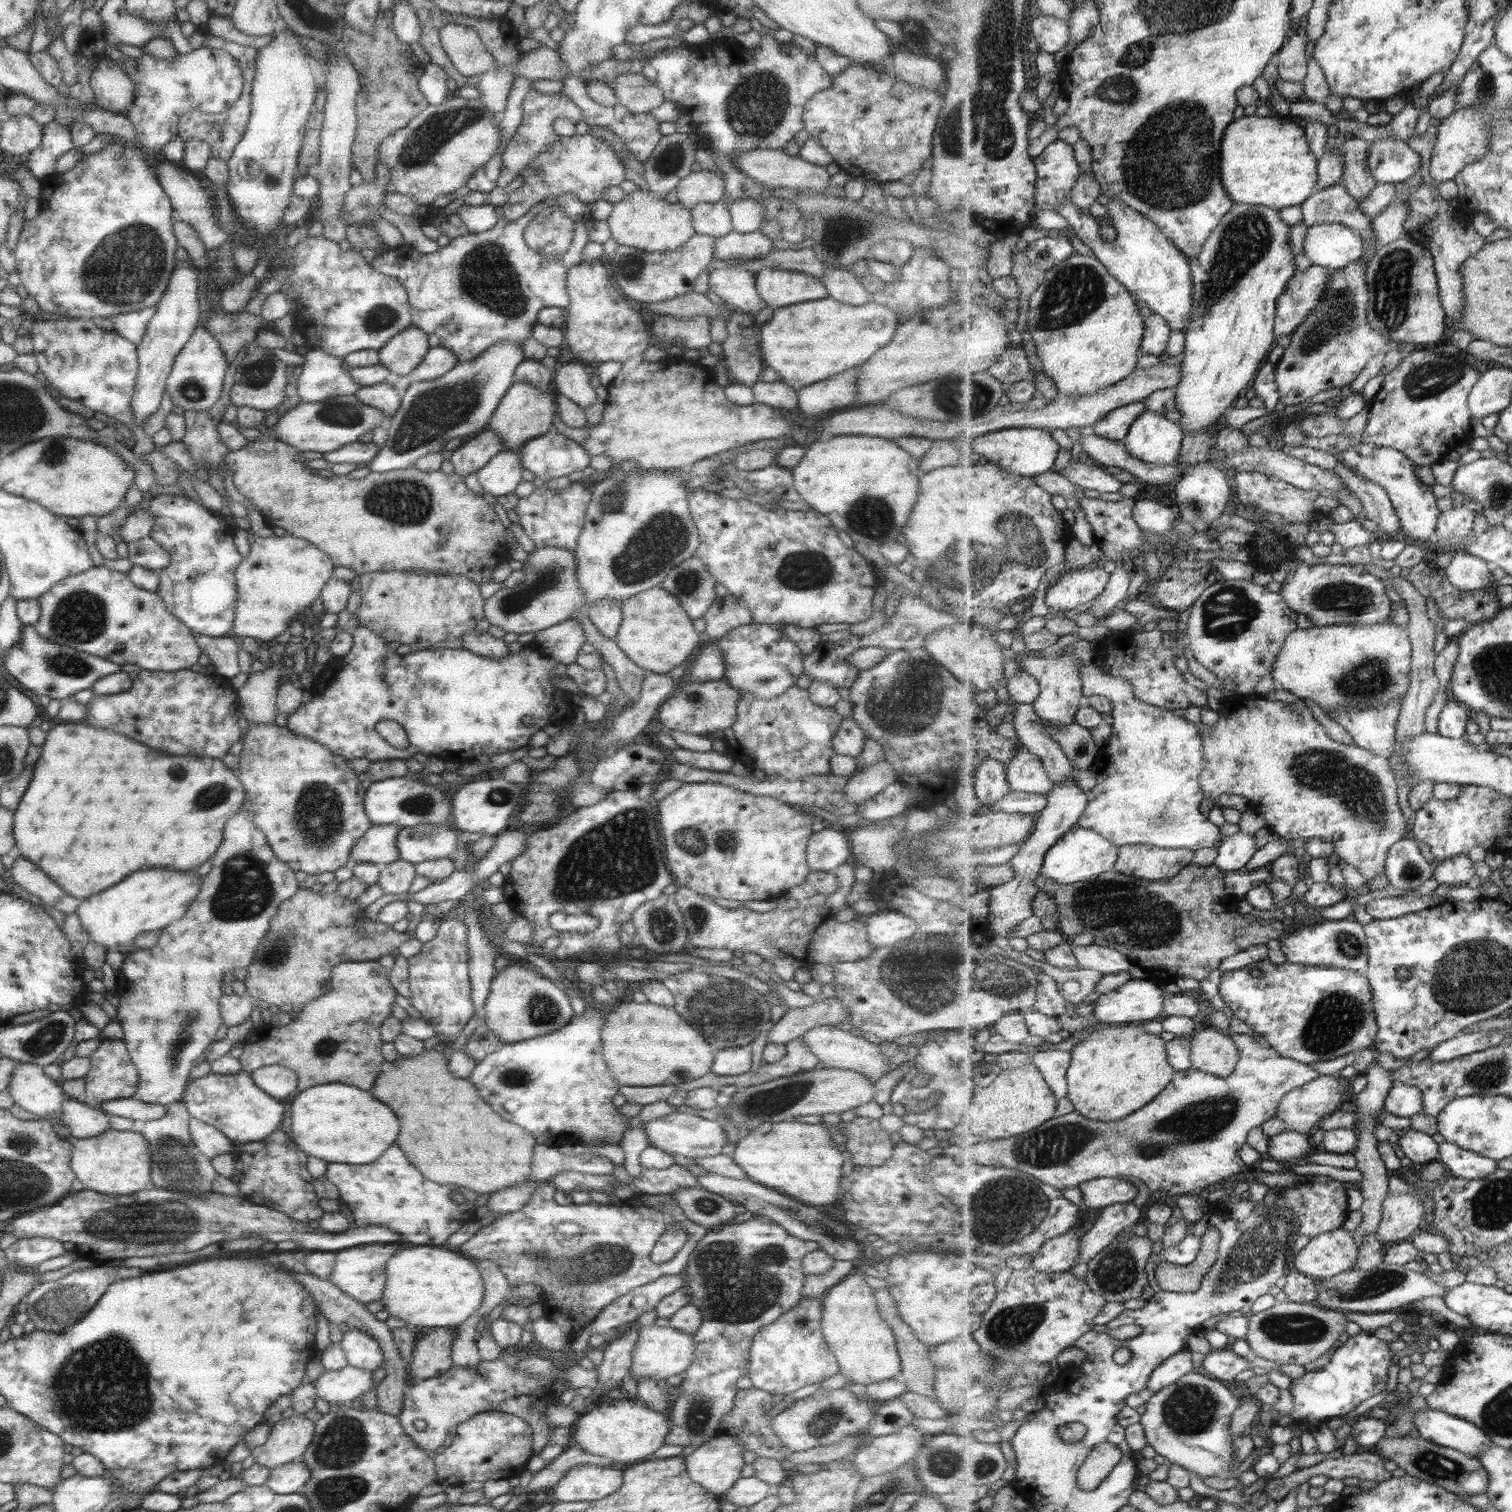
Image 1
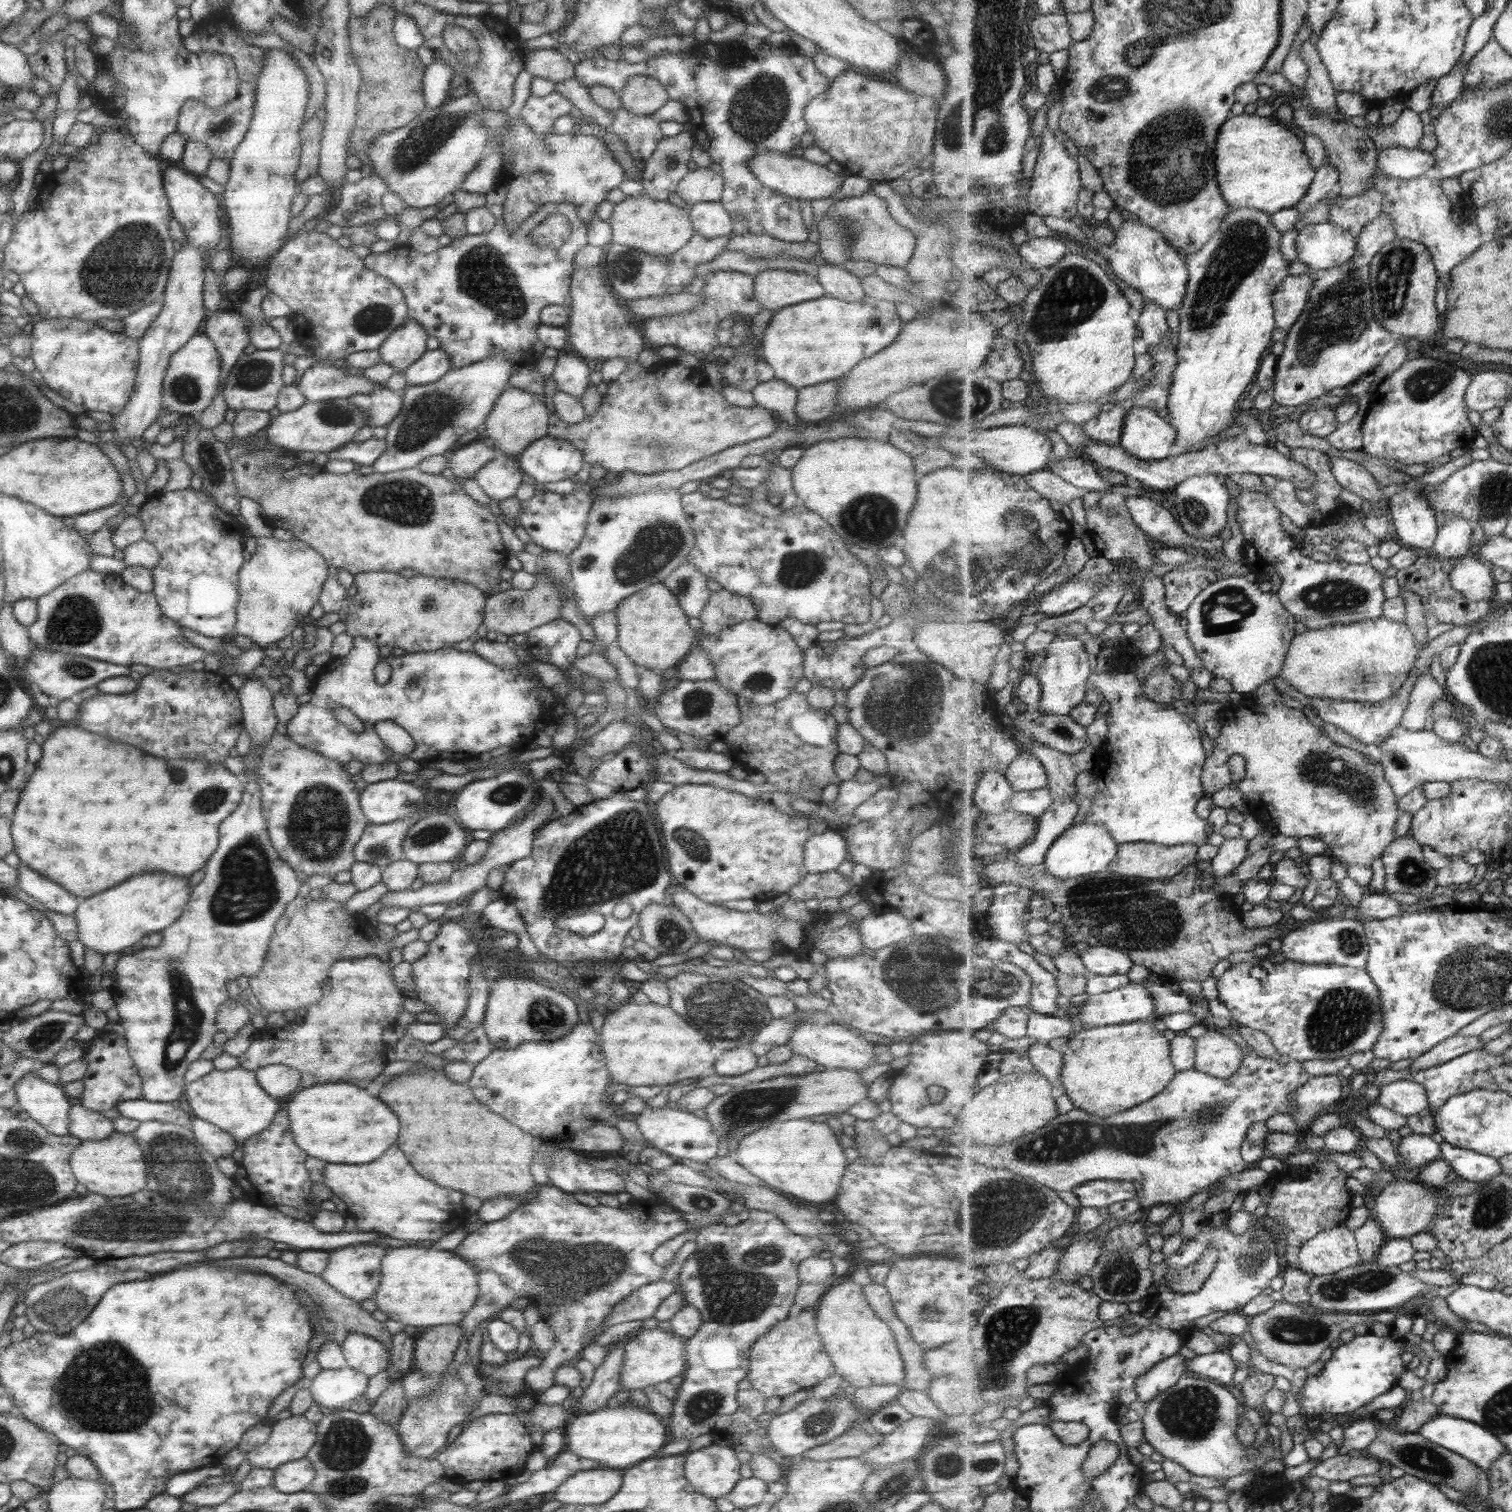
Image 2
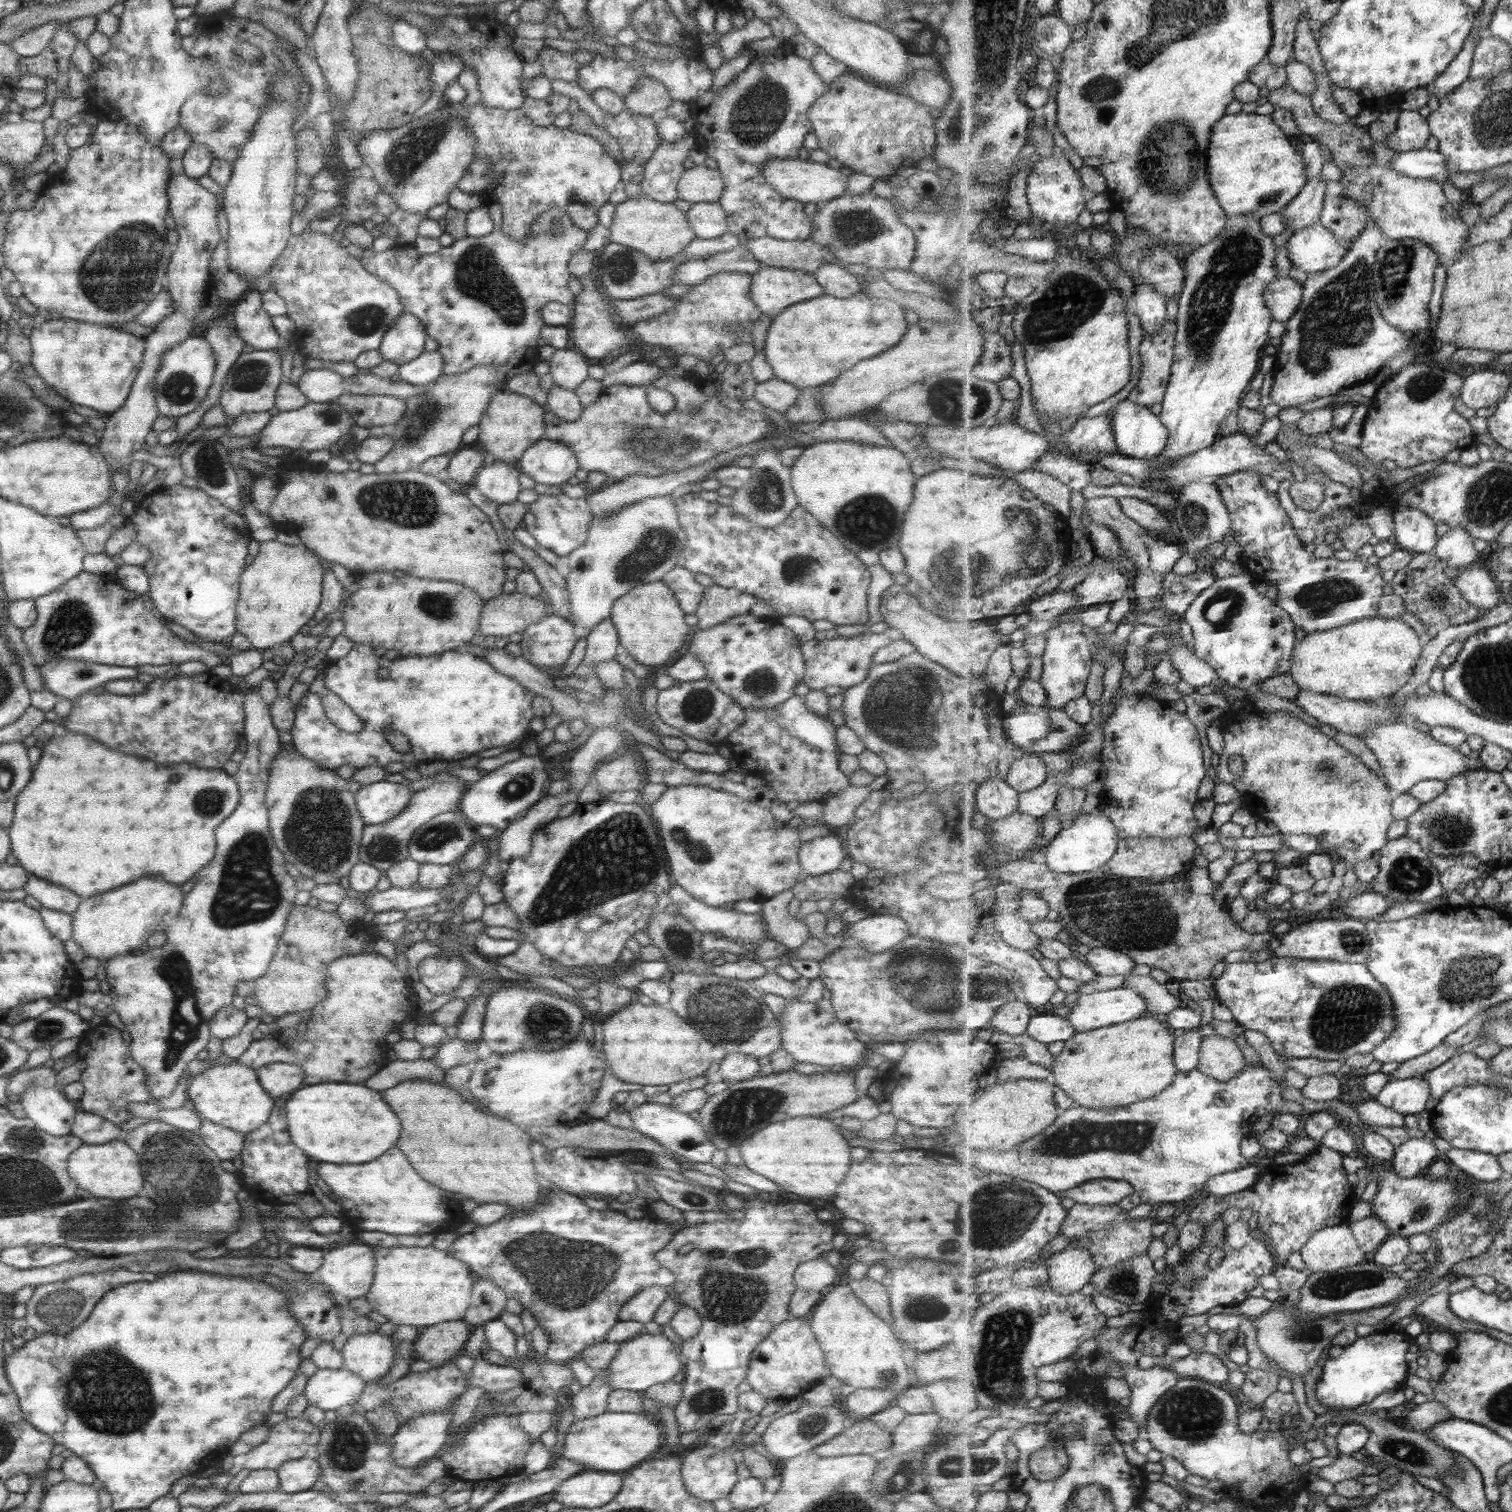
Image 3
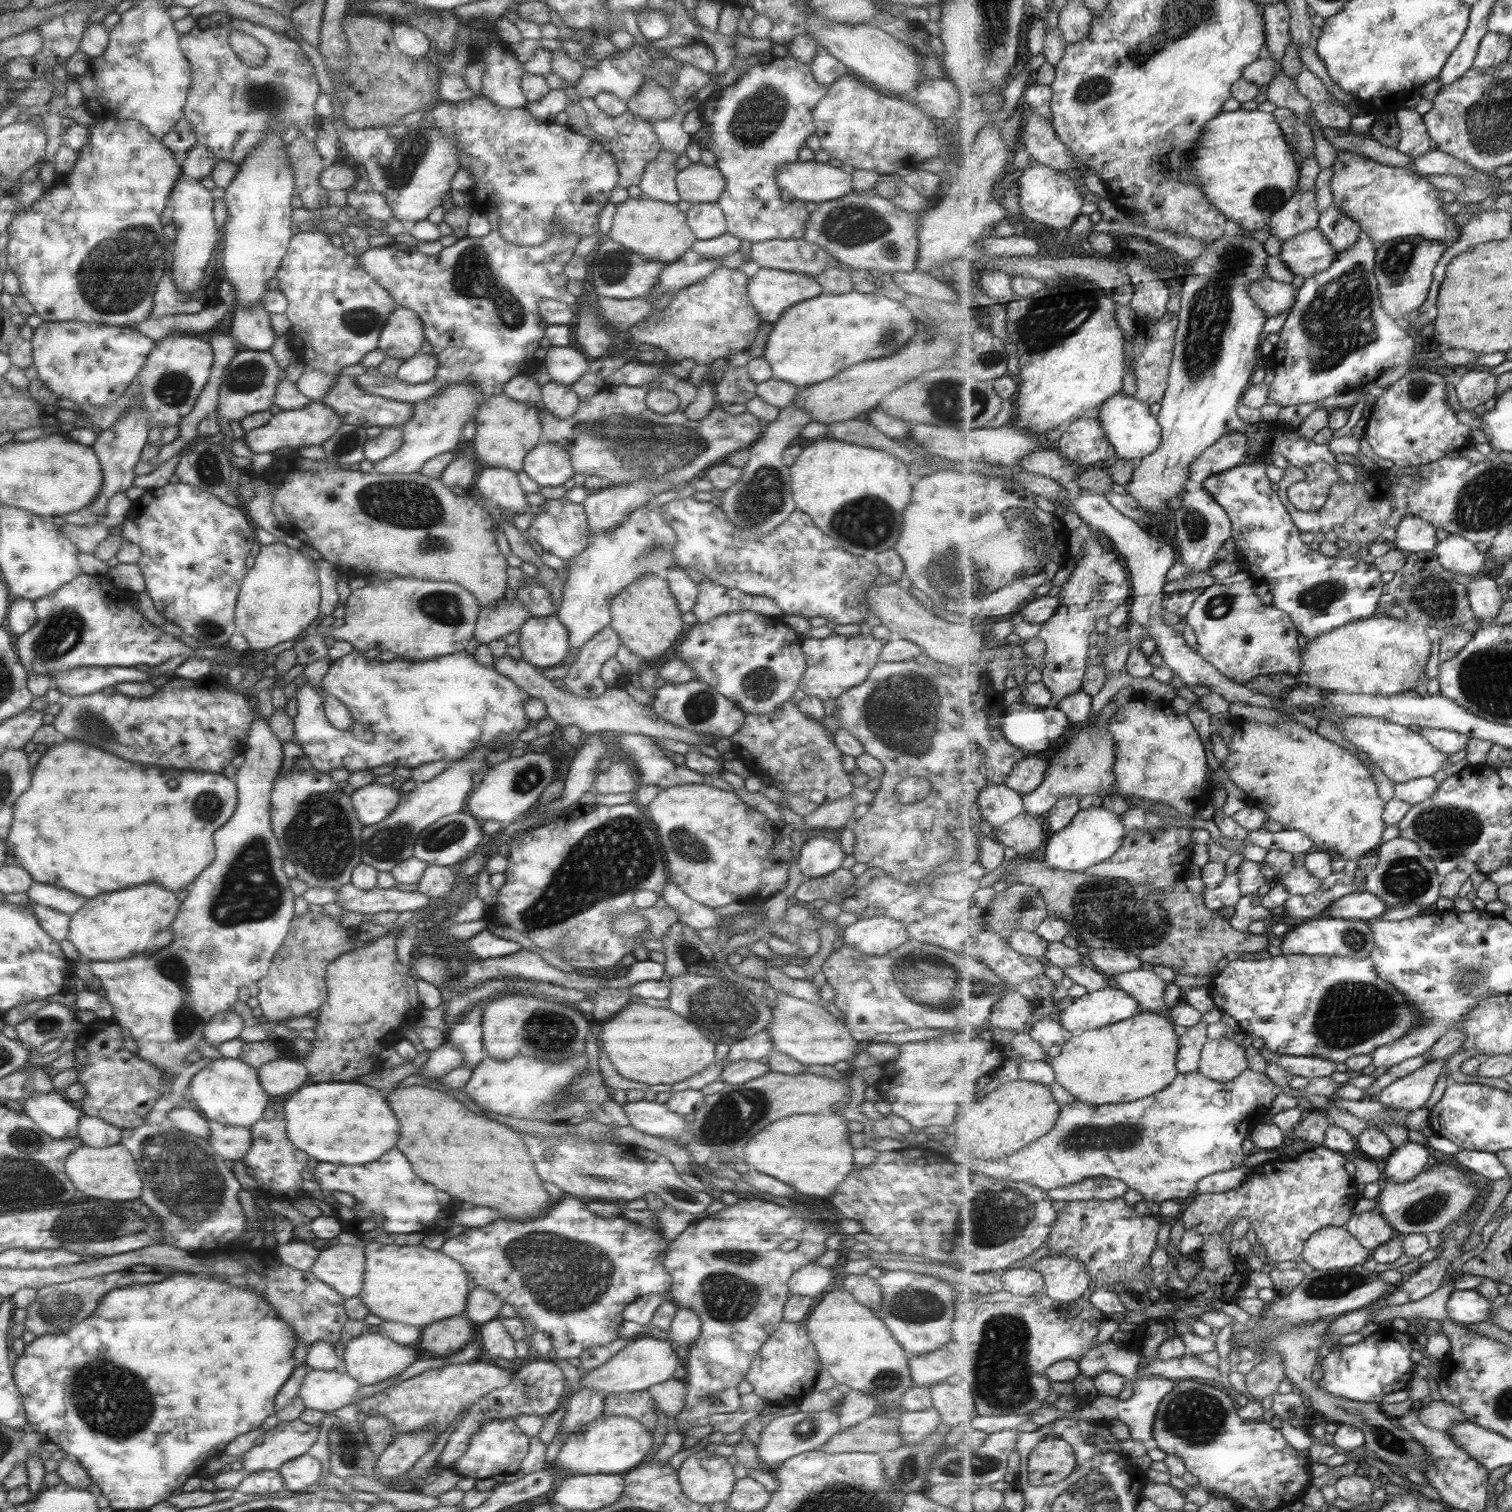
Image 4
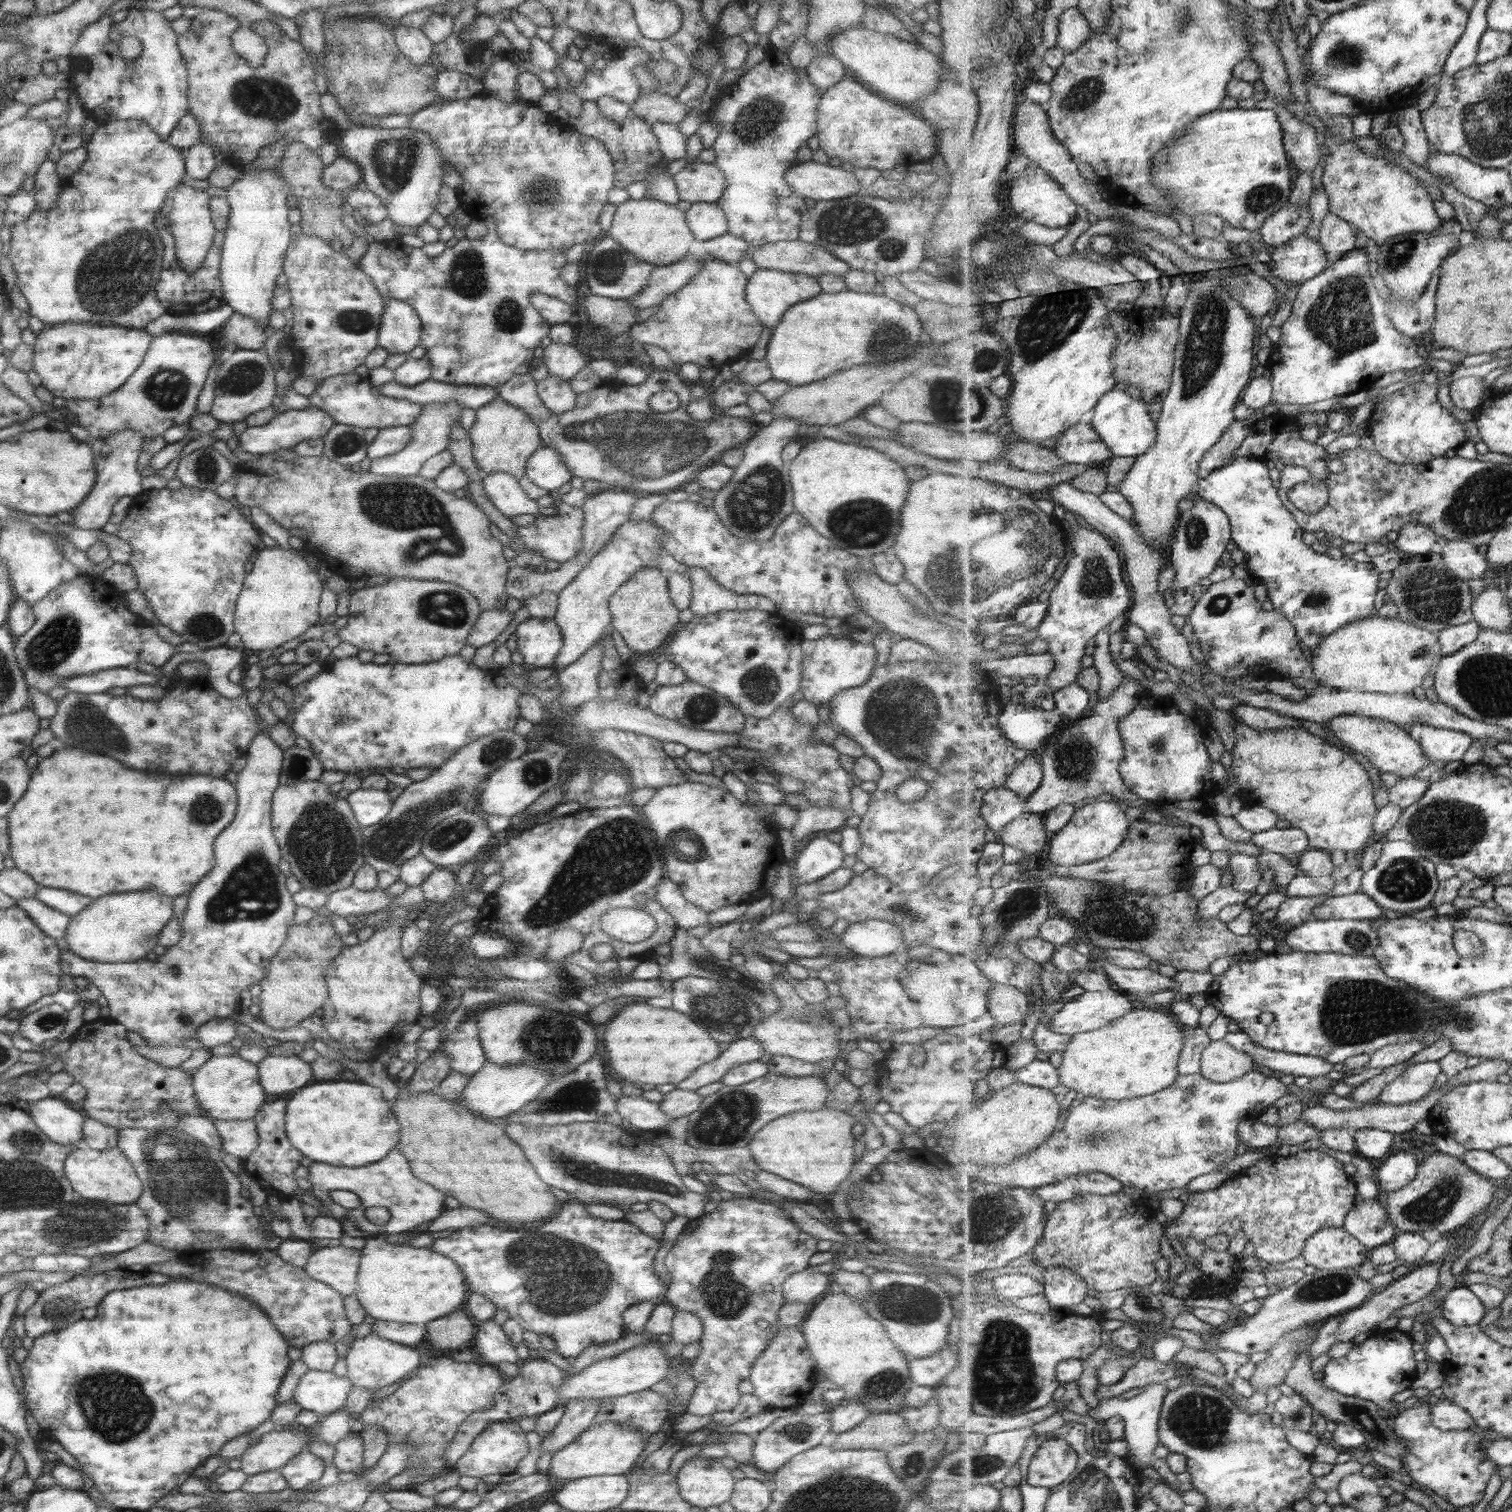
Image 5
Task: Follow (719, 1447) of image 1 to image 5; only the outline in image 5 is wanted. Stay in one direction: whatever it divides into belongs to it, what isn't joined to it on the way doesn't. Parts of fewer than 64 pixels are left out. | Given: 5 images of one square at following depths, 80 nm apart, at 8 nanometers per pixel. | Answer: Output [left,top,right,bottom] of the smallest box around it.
[676,1458,735,1508]

